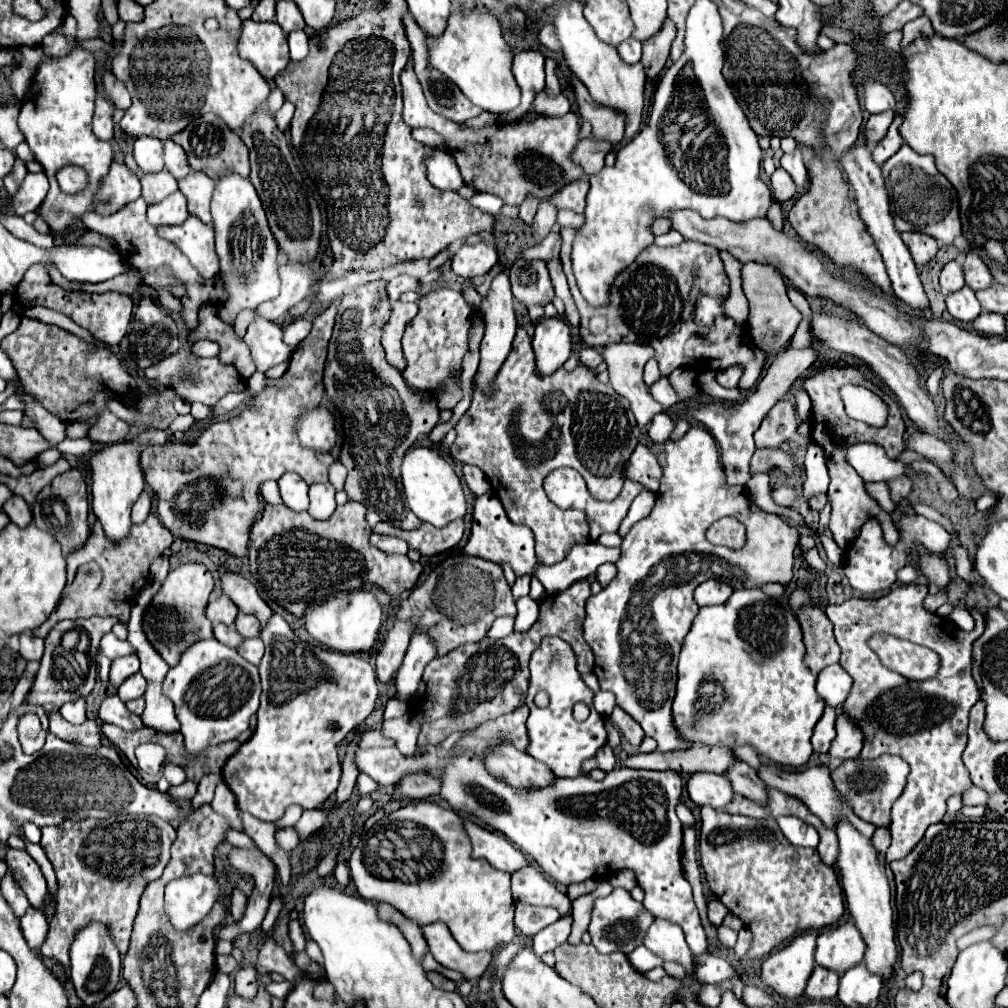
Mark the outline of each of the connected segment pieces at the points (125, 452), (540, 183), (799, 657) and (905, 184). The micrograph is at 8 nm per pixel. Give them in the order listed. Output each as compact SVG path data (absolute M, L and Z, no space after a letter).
M191 414L177 416L166 430L145 428L135 436L135 440L109 444L109 446L103 446L97 452L93 452L93 456L89 460L89 464L91 464L91 508L93 508L95 516L101 520L103 530L111 540L123 540L129 536L131 506L135 504L135 500L139 498L139 494L145 488L143 470L139 466L141 452L151 444L163 444L177 431L189 430L195 424L197 424L197 420Z
M405 68L401 74L403 84L403 120L411 128L431 128L439 132L453 154L465 184L477 192L491 192L503 198L505 204L521 204L527 194L537 198L549 198L565 184L583 176L583 170L569 160L569 152L579 142L579 118L569 112L565 116L539 116L533 122L497 124L483 130L463 130L455 122L435 114L423 96L421 84L413 68Z
M735 590L725 604L699 608L691 632L687 634L687 640L683 640L677 692L671 706L679 736L689 744L705 746L737 748L749 744L761 756L777 764L793 768L803 766L813 752L813 726L825 708L823 698L815 692L815 676L805 666L803 654L805 646L797 618L763 590Z
M903 144L899 152L893 154L881 166L881 170L883 170L883 176L885 172L889 172L885 188L891 200L891 216L899 232L905 232L905 230L925 232L933 236L935 240L939 240L941 244L951 244L957 236L961 236L957 194L951 182L947 182L947 178L943 178L941 172L935 168L933 156L921 156L913 152L907 144Z

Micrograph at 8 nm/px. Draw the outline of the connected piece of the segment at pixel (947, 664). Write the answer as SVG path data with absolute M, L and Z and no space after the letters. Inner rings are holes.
M901 584L893 588L889 594L875 598L875 600L865 600L865 598L851 598L845 600L839 606L825 606L825 614L835 626L835 640L841 646L841 660L839 664L853 676L853 688L843 704L843 712L853 718L859 728L865 734L865 746L861 750L863 758L877 758L881 754L897 754L907 760L911 766L909 778L907 778L907 790L897 798L891 810L891 846L887 848L885 860L887 864L893 860L901 860L907 856L917 842L923 838L925 830L931 824L937 824L945 816L945 800L953 794L963 794L969 786L969 772L961 760L961 754L967 744L967 716L971 706L979 698L979 688L971 676L971 644L983 634L983 614L977 608L969 608L971 614L975 612L975 628L971 632L959 630L955 624L951 624L947 618L939 618L933 612L927 612L923 608L923 598L927 596L927 586L923 584ZM875 632L887 632L903 640L911 640L915 644L923 644L927 648L933 648L939 658L941 658L941 668L939 674L935 676L937 682L911 682L903 680L897 672L891 672L881 666L877 660L877 654L867 646L867 640Z

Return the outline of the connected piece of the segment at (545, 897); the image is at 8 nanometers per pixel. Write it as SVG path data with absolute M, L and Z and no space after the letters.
M537 866L523 868L511 876L513 896L523 904L533 906L553 906L561 912L561 916L568 915L572 909L572 901L567 894L559 892Z

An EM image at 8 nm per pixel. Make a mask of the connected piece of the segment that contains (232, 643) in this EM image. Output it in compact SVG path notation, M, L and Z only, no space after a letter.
M215 624L213 626L213 634L215 634L215 638L219 642L223 642L229 648L237 648L243 642L243 638L239 636L239 632L233 630L233 628L229 628L229 626L225 626L225 624Z

